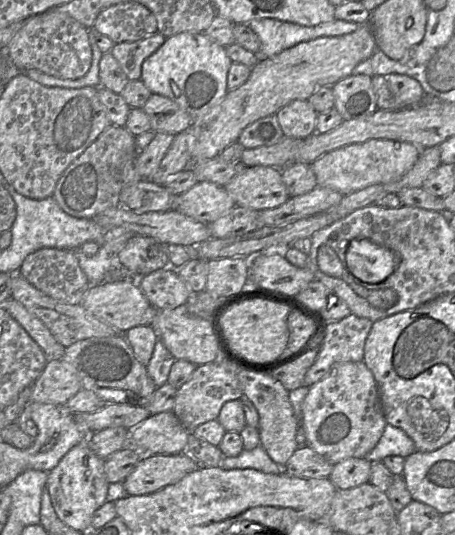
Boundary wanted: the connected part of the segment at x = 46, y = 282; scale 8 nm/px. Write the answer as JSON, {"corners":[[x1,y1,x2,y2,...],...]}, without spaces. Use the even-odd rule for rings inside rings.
{"corners":[[39,249,26,257,18,274,44,294,67,304,81,305,91,287,72,249]]}

